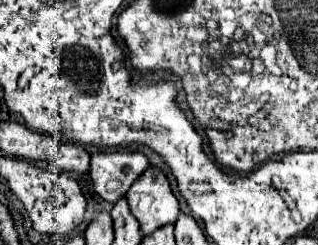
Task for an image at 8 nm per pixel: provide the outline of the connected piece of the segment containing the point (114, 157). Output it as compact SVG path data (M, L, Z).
M98 151L92 153L90 177L94 191L108 203L122 199L132 183L150 167L140 151Z

